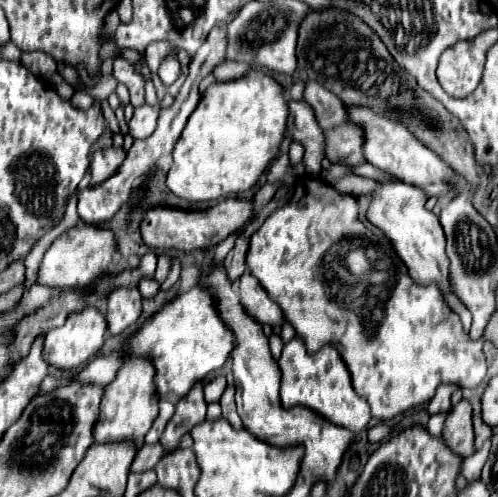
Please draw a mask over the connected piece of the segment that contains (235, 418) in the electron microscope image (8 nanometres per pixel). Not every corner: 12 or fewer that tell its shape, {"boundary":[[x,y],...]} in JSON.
{"boundary":[[234,388],[220,398],[222,416],[240,430],[242,422],[234,404]]}

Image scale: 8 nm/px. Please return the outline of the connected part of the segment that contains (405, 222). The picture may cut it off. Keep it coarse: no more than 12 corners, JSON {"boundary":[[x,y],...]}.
{"boundary":[[404,182],[370,192],[366,220],[418,284],[450,292],[448,256],[426,194]]}

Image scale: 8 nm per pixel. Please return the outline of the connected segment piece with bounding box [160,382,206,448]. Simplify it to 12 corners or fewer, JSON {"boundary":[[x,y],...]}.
{"boundary":[[202,382],[180,398],[160,438],[176,448],[186,432],[206,420]]}

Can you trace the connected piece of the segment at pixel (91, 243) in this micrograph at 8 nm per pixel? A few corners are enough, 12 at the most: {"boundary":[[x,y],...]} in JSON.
{"boundary":[[78,224],[46,250],[38,284],[82,288],[108,270],[114,234]]}

